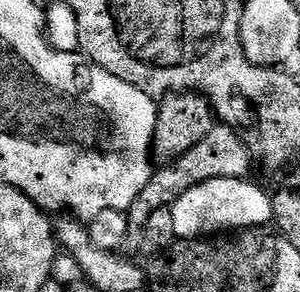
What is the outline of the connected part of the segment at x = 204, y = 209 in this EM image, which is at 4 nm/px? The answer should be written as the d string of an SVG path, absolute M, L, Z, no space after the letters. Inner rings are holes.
M229 178L228 180L208 180L192 192L184 192L180 200L176 200L170 207L173 215L175 236L178 240L189 240L191 238L206 238L207 236L218 236L223 232L241 232L251 228L262 228L274 217L274 204L271 195L265 194L258 186L253 186L253 181L245 178Z

